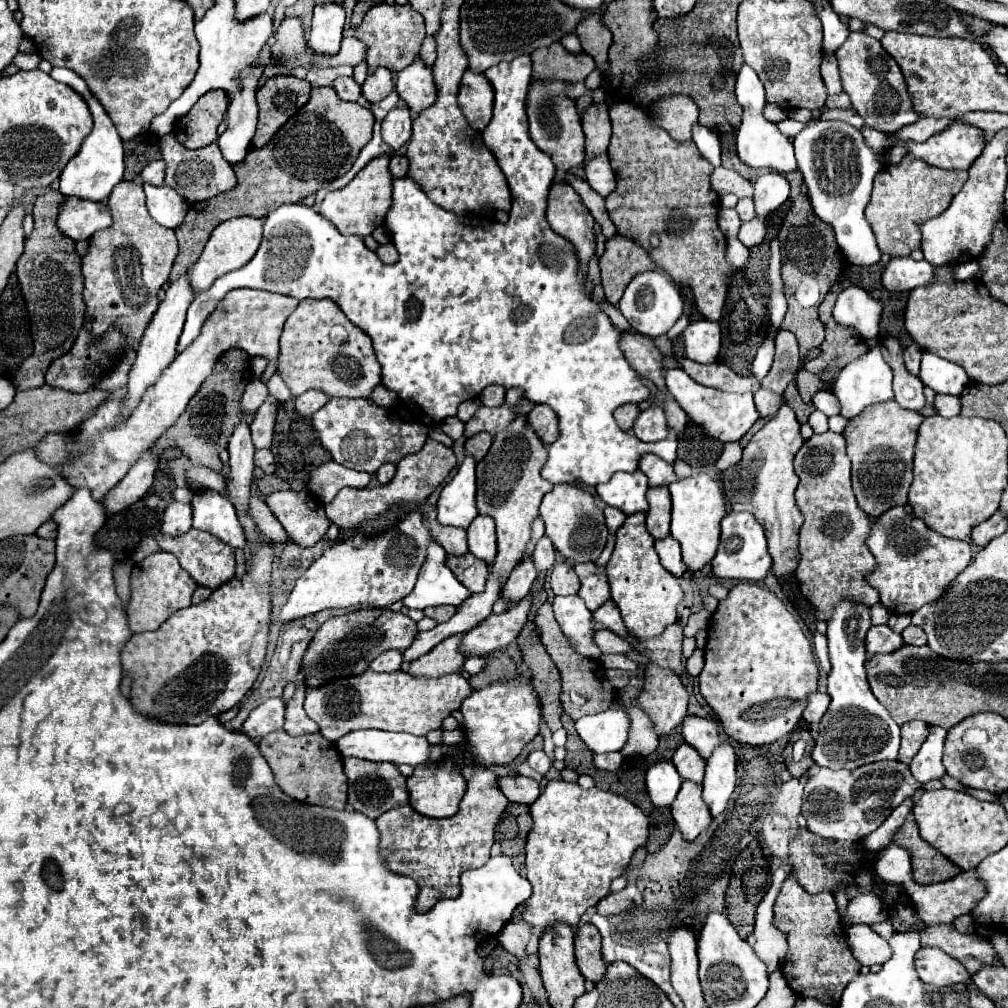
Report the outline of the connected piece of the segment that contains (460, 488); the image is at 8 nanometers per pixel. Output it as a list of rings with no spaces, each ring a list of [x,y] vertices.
[[[467,456],[457,475],[443,487],[437,501],[437,521],[441,525],[467,529],[477,517],[475,507],[475,459]]]

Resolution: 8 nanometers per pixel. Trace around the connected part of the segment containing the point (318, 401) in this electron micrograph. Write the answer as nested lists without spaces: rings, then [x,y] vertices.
[[[305,391],[303,395],[299,395],[295,399],[295,413],[299,413],[301,417],[309,417],[313,415],[313,411],[317,411],[319,407],[323,407],[327,403],[327,395],[323,395],[321,391]]]

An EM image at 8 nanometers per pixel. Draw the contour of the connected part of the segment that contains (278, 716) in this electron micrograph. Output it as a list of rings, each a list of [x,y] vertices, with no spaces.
[[[271,697],[259,707],[251,711],[243,725],[243,733],[247,733],[251,739],[259,741],[263,735],[277,731],[283,727],[283,717],[285,717],[285,703],[281,697]]]

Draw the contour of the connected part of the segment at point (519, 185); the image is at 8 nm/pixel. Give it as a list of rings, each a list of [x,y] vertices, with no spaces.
[[[493,87],[493,119],[483,131],[483,141],[495,155],[511,189],[509,221],[499,223],[473,214],[455,215],[429,201],[409,177],[395,179],[393,203],[385,215],[385,227],[391,231],[399,259],[393,265],[385,265],[363,245],[363,237],[345,237],[315,209],[301,203],[285,203],[265,217],[263,241],[255,257],[241,269],[221,275],[209,291],[195,295],[177,351],[181,353],[195,341],[209,315],[233,289],[263,289],[297,299],[327,297],[341,307],[351,323],[371,337],[377,361],[383,367],[381,383],[395,391],[423,425],[435,425],[455,415],[459,403],[475,399],[487,385],[501,385],[505,389],[517,387],[533,403],[549,405],[559,419],[559,437],[549,445],[549,457],[541,467],[541,477],[551,483],[607,483],[617,471],[635,473],[645,453],[659,455],[663,461],[673,463],[677,459],[675,437],[647,445],[635,435],[625,435],[613,419],[613,411],[619,405],[645,401],[649,389],[643,385],[637,371],[625,363],[617,347],[619,329],[615,329],[593,299],[583,295],[575,271],[579,265],[575,263],[571,245],[567,239],[553,233],[545,219],[547,193],[553,183],[553,159],[529,141],[525,113],[527,89],[529,87]]]

